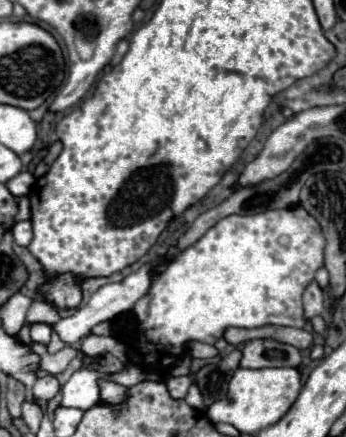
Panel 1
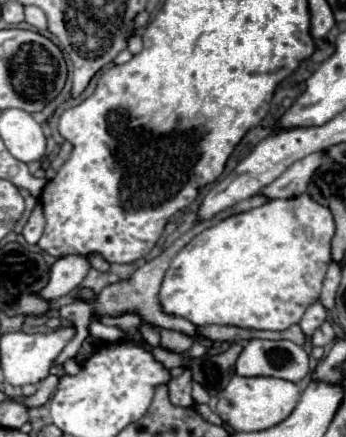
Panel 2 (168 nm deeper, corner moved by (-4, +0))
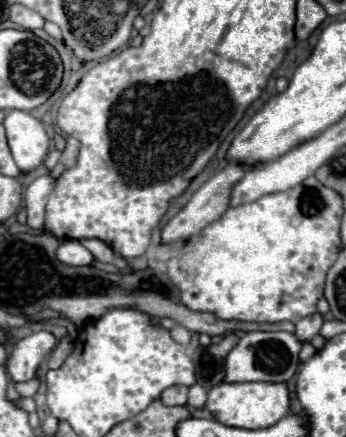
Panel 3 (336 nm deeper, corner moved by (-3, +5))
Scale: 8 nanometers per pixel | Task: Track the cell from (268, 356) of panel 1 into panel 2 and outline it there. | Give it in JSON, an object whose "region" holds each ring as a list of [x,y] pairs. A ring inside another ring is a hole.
{"region":[[[252,339],[236,361],[236,373],[242,377],[280,377],[298,383],[308,373],[308,353],[292,341]]]}

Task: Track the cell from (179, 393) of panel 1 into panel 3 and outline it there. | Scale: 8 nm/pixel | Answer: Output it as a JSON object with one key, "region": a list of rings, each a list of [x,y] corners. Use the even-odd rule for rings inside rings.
{"region":[[[173,386],[161,394],[161,402],[165,406],[185,406],[187,404],[187,386]]]}

